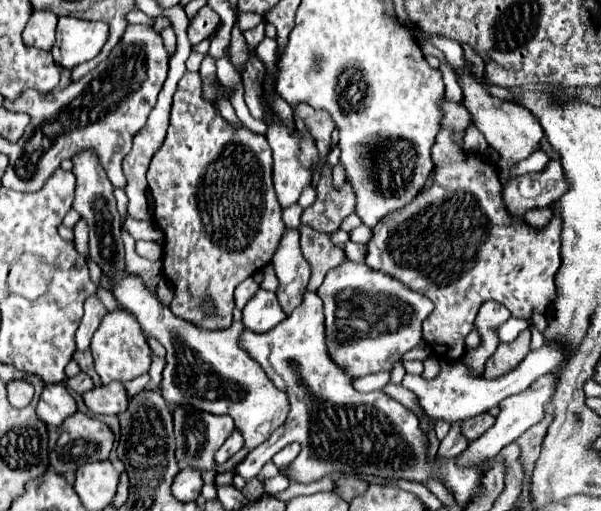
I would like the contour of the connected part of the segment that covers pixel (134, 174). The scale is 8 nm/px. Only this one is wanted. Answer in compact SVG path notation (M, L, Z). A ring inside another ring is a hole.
M180 29L180 31L174 31L176 37L178 37L178 45L176 45L176 53L172 55L170 59L170 71L168 71L168 79L158 95L158 103L156 107L152 109L152 113L148 115L148 121L146 125L134 135L134 141L132 141L132 149L130 153L124 157L124 175L128 179L128 185L126 185L126 195L130 199L128 203L128 215L132 215L134 219L140 219L140 221L150 221L152 219L152 213L150 213L150 205L148 205L148 195L146 195L146 169L150 165L150 159L154 157L154 153L162 147L164 143L164 135L166 135L166 129L168 129L168 119L170 119L170 109L172 109L172 95L176 91L176 85L178 81L182 79L182 75L186 73L186 59L192 51L192 43L188 43L188 37L186 37L186 29Z

